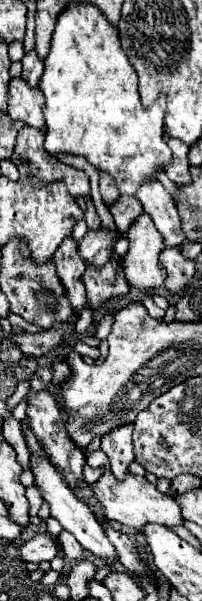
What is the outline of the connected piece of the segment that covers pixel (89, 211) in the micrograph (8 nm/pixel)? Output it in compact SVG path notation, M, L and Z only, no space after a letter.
M90 196L88 198L76 198L76 202L78 202L78 206L84 212L84 218L88 222L88 230L98 230L100 228L100 218L96 214L96 208L92 204L92 198Z

